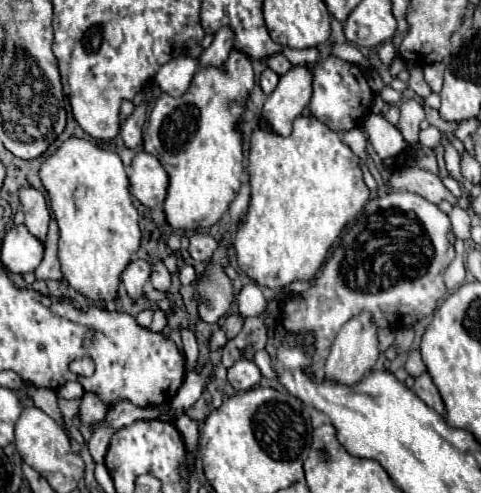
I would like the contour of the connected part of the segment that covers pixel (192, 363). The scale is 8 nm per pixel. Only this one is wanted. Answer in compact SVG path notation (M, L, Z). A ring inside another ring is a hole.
M181 329L181 335L183 335L183 351L185 351L185 361L187 361L187 371L195 371L197 355L199 355L195 335L189 329Z

